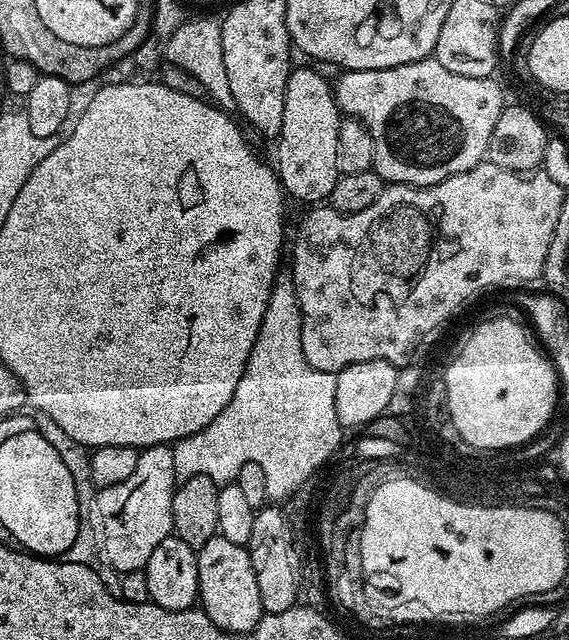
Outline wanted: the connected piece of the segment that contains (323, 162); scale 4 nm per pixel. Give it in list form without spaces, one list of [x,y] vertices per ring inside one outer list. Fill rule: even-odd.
[[[291,68],[288,75],[288,87],[284,91],[284,123],[280,127],[276,144],[278,144],[278,165],[276,172],[282,188],[298,201],[322,203],[327,200],[336,187],[340,176],[336,167],[336,139],[340,136],[340,123],[344,119],[340,112],[331,82],[325,81],[314,69]]]

